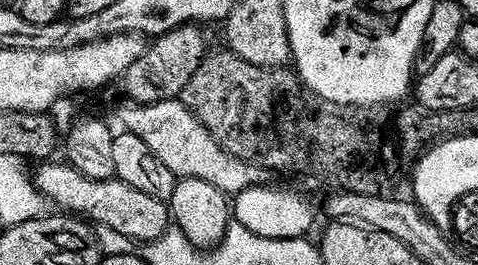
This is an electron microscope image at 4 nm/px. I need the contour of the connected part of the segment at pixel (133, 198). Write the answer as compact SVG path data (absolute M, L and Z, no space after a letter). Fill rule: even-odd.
M67 162L56 163L41 163L37 167L40 169L35 169L34 179L36 189L55 207L57 204L60 207L57 209L79 214L89 221L96 220L97 225L110 226L110 230L118 230L118 234L126 234L126 238L139 244L148 244L168 232L170 208L165 201L150 198L150 194L142 194L142 190L134 190L134 186L126 186L121 180L91 180Z

